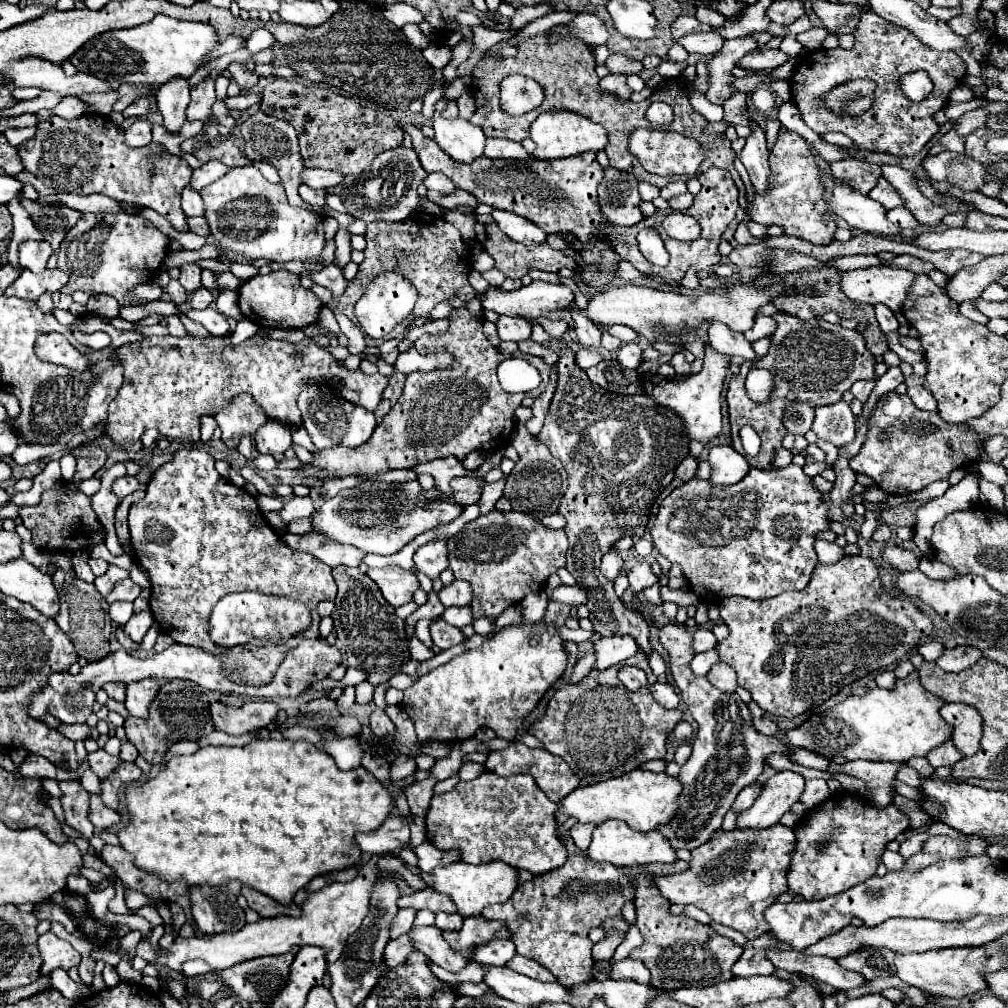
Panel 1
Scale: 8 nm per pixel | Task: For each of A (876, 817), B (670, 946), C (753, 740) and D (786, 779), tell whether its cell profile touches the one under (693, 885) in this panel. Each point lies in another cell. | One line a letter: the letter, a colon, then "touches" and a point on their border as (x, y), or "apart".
A: touches (790, 860)
B: touches (663, 876)
C: touches (705, 842)
D: touches (758, 828)

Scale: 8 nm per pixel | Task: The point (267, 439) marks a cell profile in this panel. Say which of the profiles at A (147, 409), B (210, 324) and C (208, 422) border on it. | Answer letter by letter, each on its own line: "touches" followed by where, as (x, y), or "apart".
A: touches (280, 422)
B: apart
C: apart

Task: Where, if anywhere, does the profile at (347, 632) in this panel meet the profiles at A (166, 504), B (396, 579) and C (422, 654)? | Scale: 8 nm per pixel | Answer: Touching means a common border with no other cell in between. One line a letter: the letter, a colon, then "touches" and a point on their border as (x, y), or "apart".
A: touches (335, 583)
B: touches (380, 590)
C: touches (409, 650)

